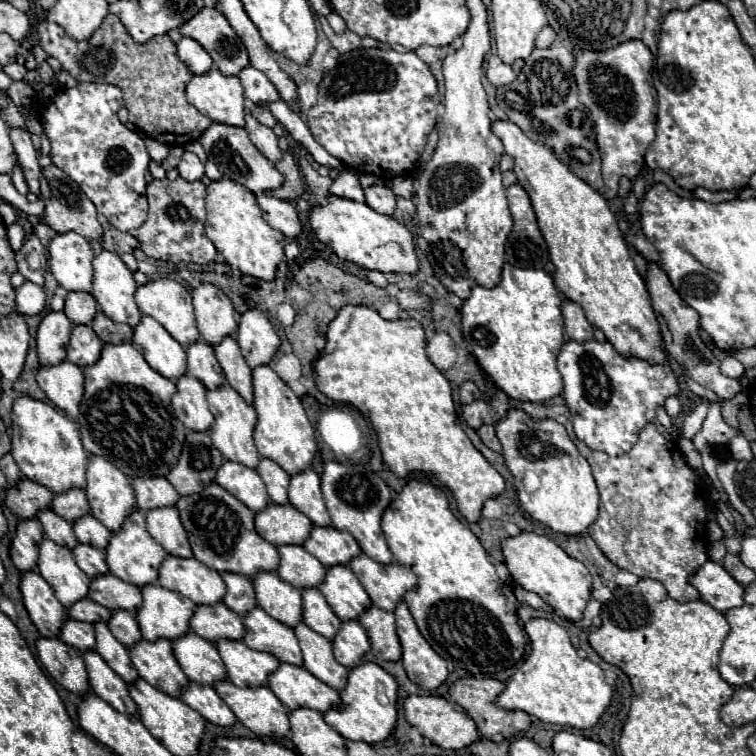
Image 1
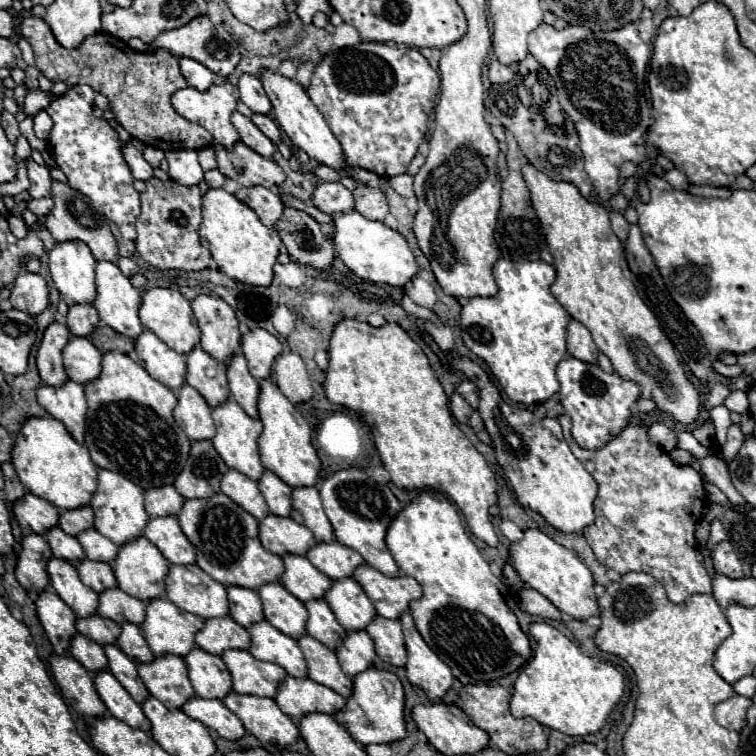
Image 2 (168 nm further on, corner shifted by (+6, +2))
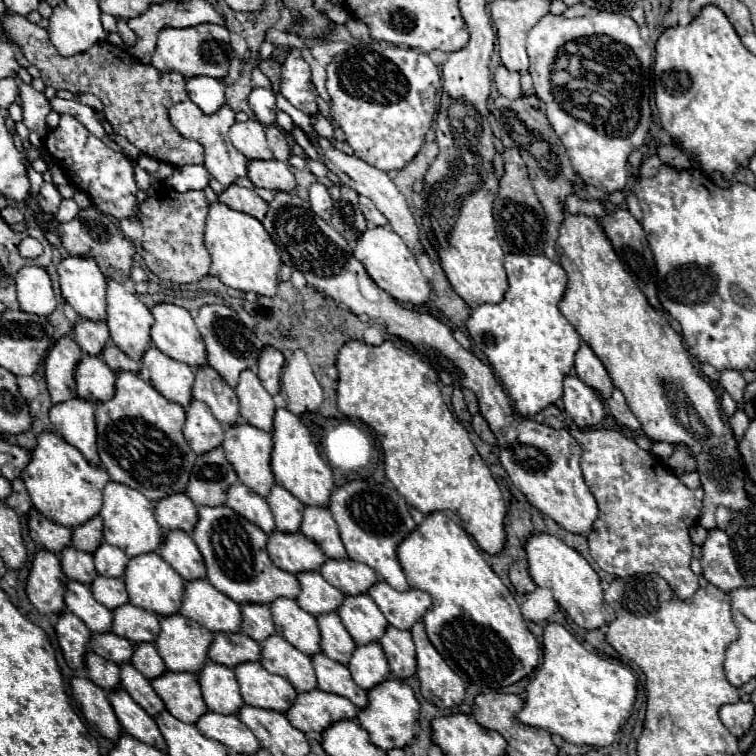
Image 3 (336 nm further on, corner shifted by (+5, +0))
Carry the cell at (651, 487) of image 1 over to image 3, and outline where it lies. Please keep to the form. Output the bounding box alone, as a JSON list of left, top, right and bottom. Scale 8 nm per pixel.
[571,429,703,599]

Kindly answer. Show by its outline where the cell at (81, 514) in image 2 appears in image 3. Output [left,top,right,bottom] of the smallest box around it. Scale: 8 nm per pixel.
[73,515,103,553]

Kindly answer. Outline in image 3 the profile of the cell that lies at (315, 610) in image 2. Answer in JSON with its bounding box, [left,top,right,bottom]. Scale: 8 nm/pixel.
[319,613,355,665]

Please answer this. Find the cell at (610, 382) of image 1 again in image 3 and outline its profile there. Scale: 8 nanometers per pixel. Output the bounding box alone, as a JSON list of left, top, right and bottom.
[563,375,605,429]

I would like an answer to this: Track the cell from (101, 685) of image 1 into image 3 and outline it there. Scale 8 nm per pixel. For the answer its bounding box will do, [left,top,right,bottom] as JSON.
[109,689,167,751]

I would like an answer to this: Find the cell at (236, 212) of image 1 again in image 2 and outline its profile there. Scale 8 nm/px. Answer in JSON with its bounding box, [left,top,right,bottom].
[200,189,282,285]

